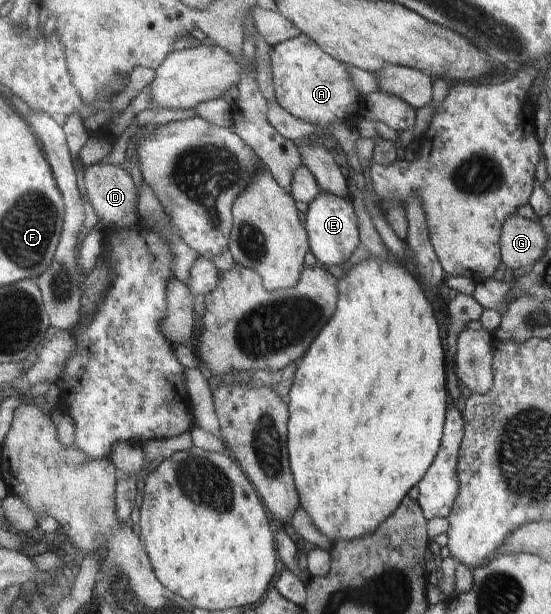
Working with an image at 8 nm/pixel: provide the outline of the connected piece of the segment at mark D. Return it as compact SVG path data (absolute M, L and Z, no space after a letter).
M96 164L85 171L85 188L95 214L106 227L133 227L140 224L138 189L130 173L119 165Z

